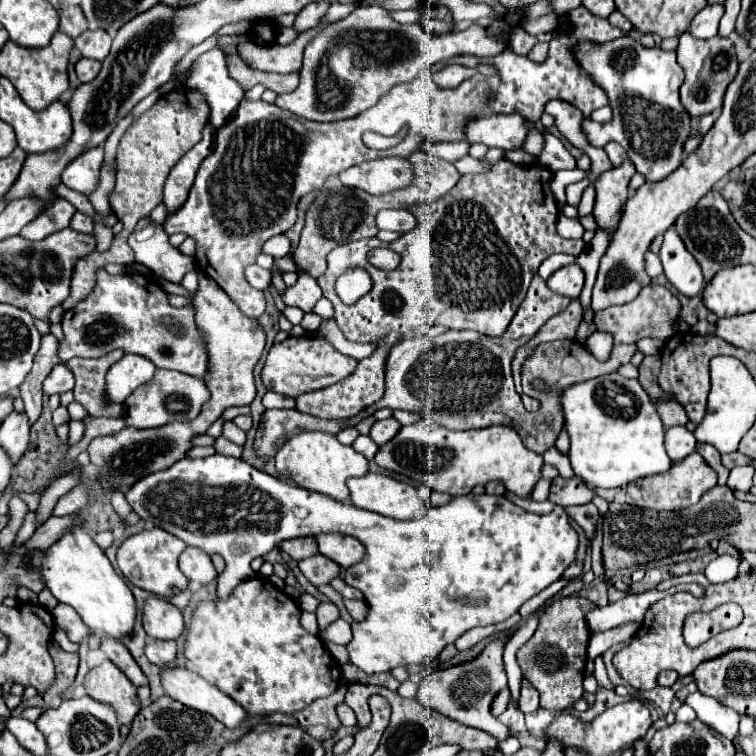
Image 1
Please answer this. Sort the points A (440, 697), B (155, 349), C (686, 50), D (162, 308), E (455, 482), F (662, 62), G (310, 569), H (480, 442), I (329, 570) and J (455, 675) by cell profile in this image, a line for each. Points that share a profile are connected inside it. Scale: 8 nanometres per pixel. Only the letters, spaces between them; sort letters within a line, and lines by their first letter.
A J
B D
C
E H
F
G I

